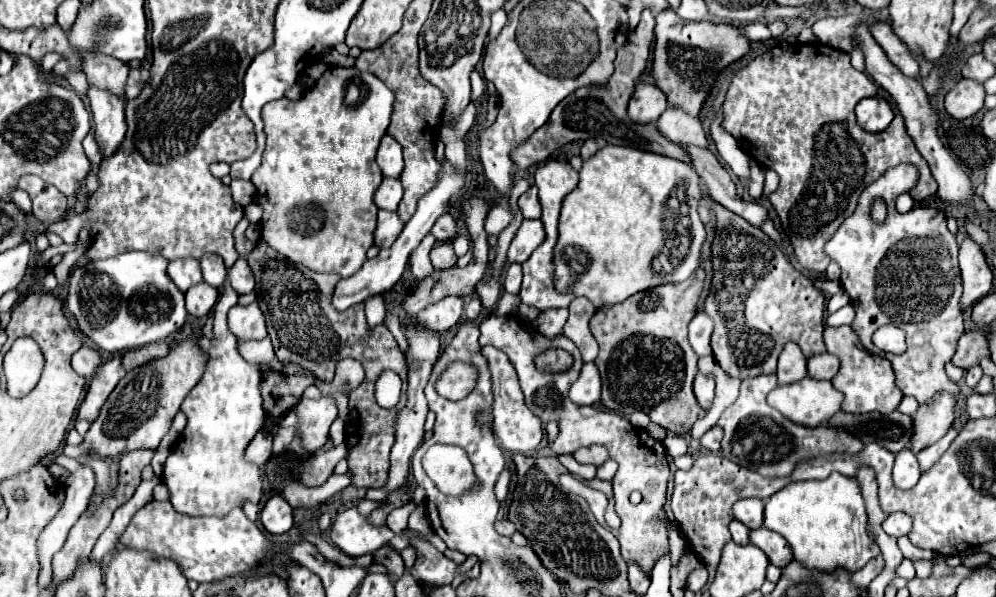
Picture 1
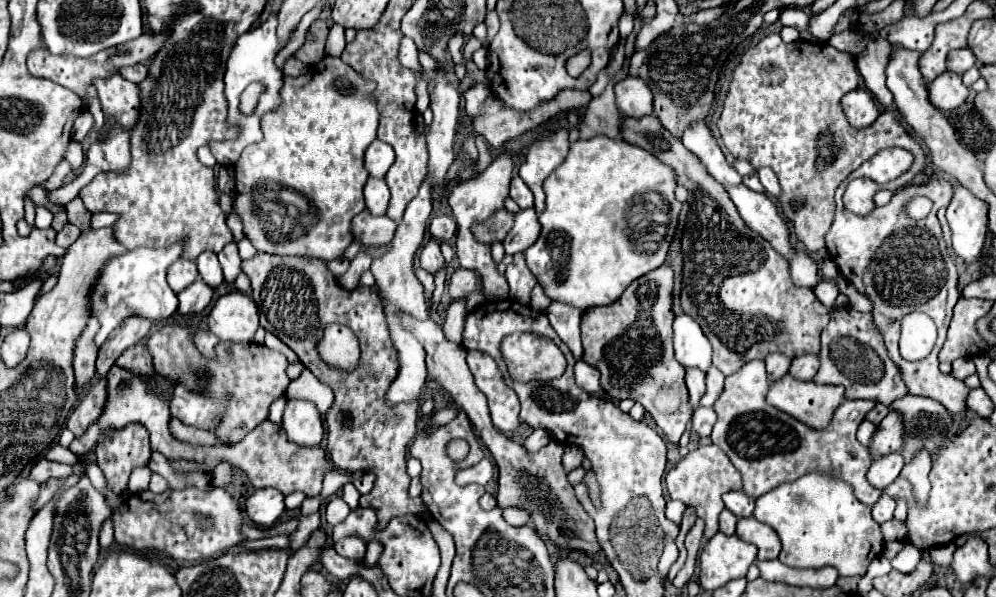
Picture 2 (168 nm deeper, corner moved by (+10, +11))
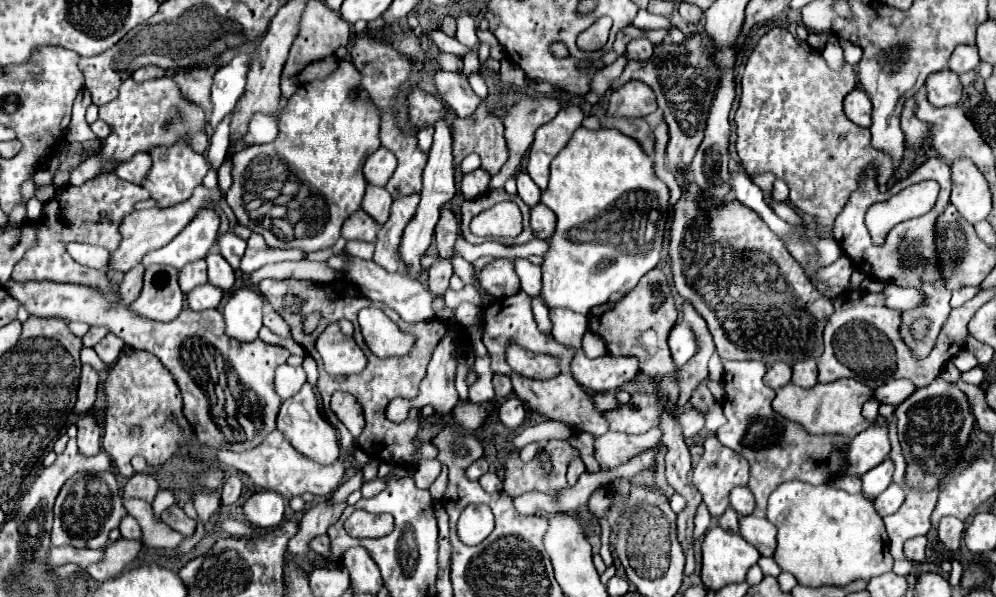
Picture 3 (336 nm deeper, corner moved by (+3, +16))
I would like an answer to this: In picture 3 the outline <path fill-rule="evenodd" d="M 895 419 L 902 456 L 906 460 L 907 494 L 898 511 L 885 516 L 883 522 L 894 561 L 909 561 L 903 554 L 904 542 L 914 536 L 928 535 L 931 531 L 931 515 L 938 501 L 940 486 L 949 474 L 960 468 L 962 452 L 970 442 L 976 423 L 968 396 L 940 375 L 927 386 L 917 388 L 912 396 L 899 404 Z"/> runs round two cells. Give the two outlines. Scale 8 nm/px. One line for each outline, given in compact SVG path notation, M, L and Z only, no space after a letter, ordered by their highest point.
M939 375L899 404L895 419L902 456L906 460L905 487L922 492L940 489L946 477L960 468L962 452L966 450L970 434L976 427L968 396Z
M907 489L902 506L883 522L889 536L890 553L894 561L909 561L903 554L903 545L909 538L928 535L931 531L931 515L938 501L939 489L930 492Z

